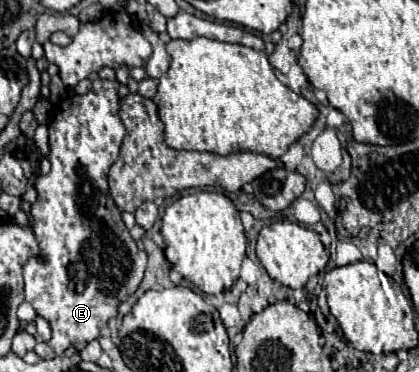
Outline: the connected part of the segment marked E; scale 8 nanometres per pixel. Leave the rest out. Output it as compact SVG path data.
M97 79L97 81L93 81L91 89L89 89L85 95L67 97L67 99L55 109L55 113L53 113L53 117L51 117L51 121L49 121L49 125L47 125L47 127L49 127L49 147L51 147L51 155L49 155L51 173L49 173L49 175L39 175L37 185L35 185L39 197L37 197L37 201L35 201L33 207L31 207L31 227L33 227L33 231L35 231L35 237L37 237L39 245L41 245L41 261L39 261L39 259L29 259L29 261L25 263L23 266L23 280L25 301L29 301L29 303L35 307L37 315L41 315L43 319L47 319L49 325L51 325L51 329L53 329L53 335L51 335L49 345L51 345L51 349L55 351L55 355L63 355L63 351L65 351L67 347L71 347L71 345L73 345L77 351L81 351L89 341L97 339L99 333L101 333L101 329L107 325L107 321L117 315L119 305L121 305L129 295L133 295L133 293L137 291L137 287L139 287L139 283L141 283L141 279L143 279L145 265L147 265L147 255L145 255L145 251L137 247L137 243L131 239L131 235L129 235L127 227L123 225L123 221L117 221L117 219L113 217L111 209L109 209L107 173L109 173L109 167L111 167L111 165L117 161L117 157L119 157L119 147L121 147L123 135L125 135L125 125L123 125L121 119L119 119L119 95L117 95L117 89L119 89L119 81L117 81L117 79L113 79L113 81L107 81L107 79Z

